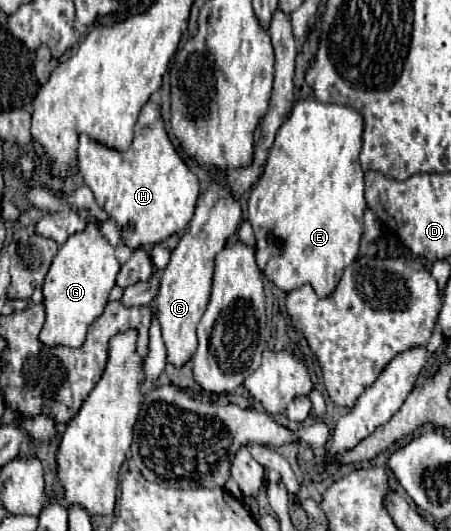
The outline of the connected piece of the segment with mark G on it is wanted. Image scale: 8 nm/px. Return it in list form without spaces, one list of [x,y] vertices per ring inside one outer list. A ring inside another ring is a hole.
[[[90,215],[86,229],[68,237],[54,257],[46,275],[42,293],[46,305],[46,323],[40,333],[40,341],[46,345],[80,347],[84,343],[90,323],[104,311],[108,293],[116,283],[120,261],[114,255],[114,247],[100,231],[100,221]]]

